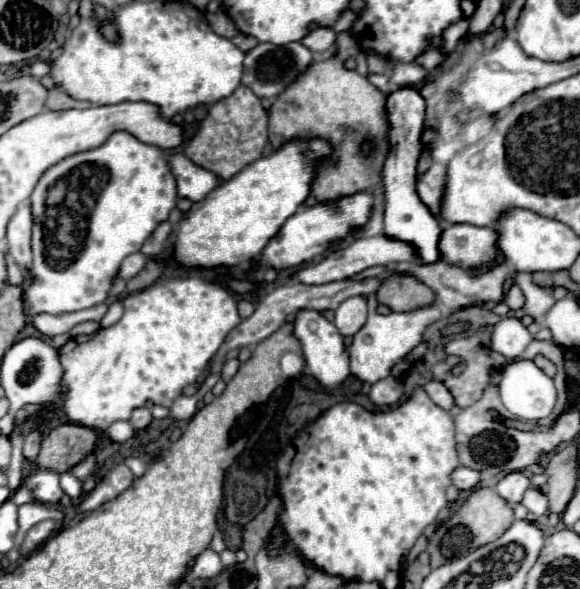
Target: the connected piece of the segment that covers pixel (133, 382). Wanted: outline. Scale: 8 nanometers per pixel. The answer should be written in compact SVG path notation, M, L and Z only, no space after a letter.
M194 276L170 278L144 288L124 300L124 316L110 328L100 328L90 336L70 338L60 348L60 364L64 370L62 412L66 422L104 432L112 422L128 420L138 406L170 406L182 390L206 374L212 356L224 338L242 322L232 292L218 282L208 282Z

